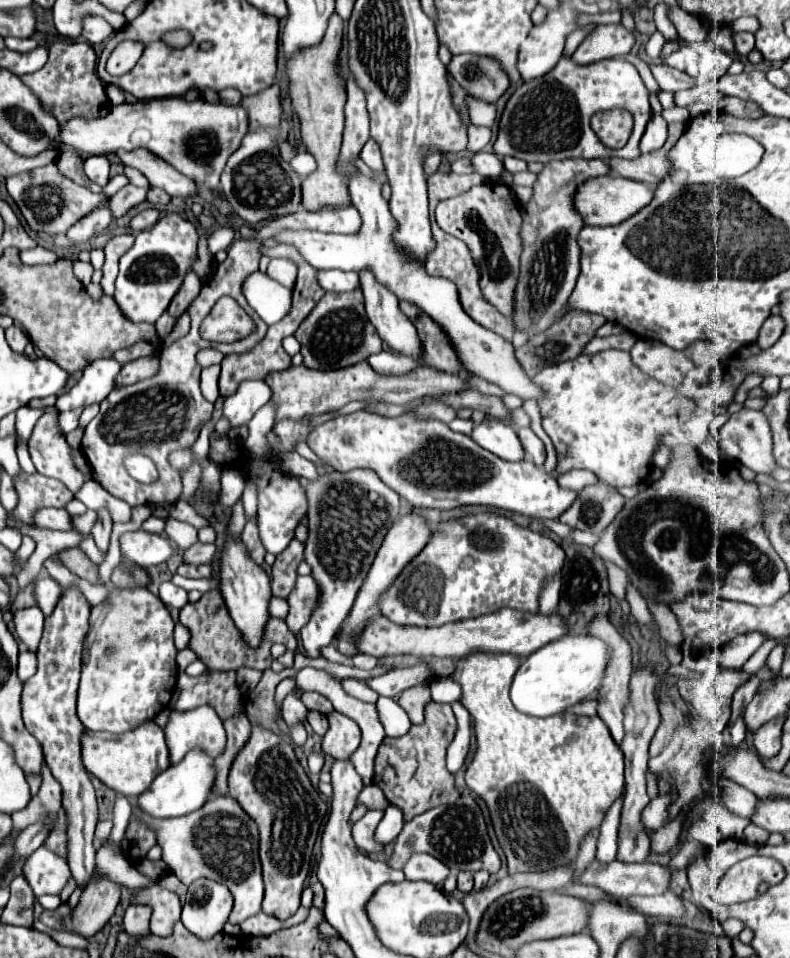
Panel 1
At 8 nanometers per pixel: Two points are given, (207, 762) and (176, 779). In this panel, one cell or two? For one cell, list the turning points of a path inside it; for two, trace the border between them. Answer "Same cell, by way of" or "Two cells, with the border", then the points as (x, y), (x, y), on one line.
Same cell, by way of (192, 777)

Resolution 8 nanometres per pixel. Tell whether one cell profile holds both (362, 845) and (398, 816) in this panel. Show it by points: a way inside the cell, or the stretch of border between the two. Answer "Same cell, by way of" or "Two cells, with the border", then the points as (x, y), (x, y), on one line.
Two cells, with the border (385, 810), (384, 818), (380, 821), (380, 824), (376, 829), (375, 838), (377, 838), (379, 842), (382, 842), (383, 844), (387, 844), (389, 846)

